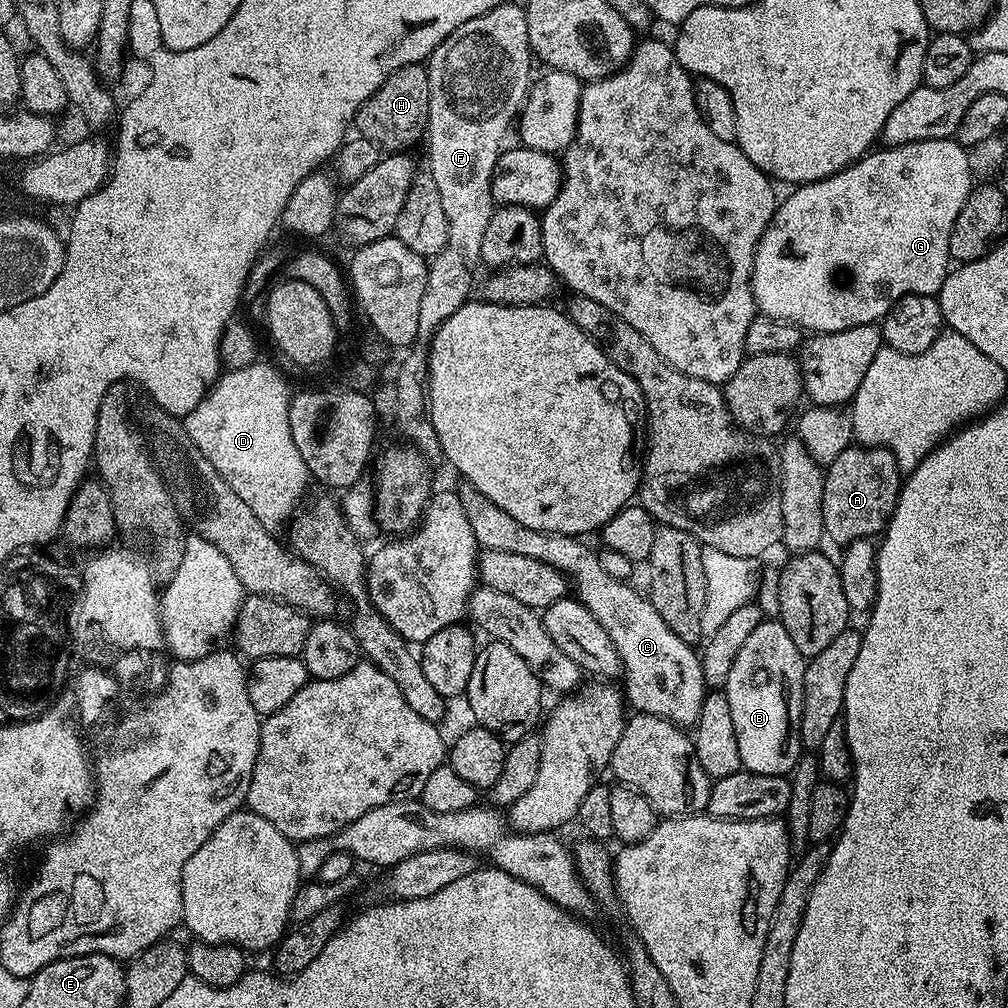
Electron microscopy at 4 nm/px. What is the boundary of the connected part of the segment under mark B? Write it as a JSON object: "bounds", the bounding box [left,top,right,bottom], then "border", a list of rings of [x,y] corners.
{"bounds":[722,619,806,776],"border":[[[765,619],[746,638],[738,659],[730,669],[730,678],[722,691],[728,695],[734,734],[738,734],[741,765],[754,774],[788,776],[802,755],[800,715],[804,697],[806,657],[786,634],[779,619]]]}

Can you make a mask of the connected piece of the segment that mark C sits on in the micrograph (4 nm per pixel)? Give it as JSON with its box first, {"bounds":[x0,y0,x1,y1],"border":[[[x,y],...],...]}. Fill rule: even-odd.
{"bounds":[458,483,706,725],"border":[[[461,483],[458,491],[470,530],[474,530],[474,538],[481,549],[506,550],[506,554],[538,558],[538,562],[546,562],[546,566],[554,566],[568,577],[575,599],[598,618],[598,626],[610,634],[610,642],[614,642],[618,650],[624,680],[622,692],[629,709],[666,718],[671,724],[695,725],[706,695],[697,649],[678,638],[678,634],[662,622],[662,614],[654,610],[652,601],[643,591],[635,592],[631,583],[610,578],[610,574],[602,570],[599,555],[592,553],[583,539],[530,530],[530,526],[522,526],[522,522],[510,518],[502,506],[494,506],[490,498],[469,484]]]}

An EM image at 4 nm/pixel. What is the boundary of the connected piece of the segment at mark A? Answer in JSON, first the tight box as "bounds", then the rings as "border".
{"bounds":[822,446,902,546],"border":[[[849,446],[827,465],[822,490],[822,522],[827,539],[837,546],[855,540],[876,538],[888,527],[888,520],[900,497],[902,473],[888,448]]]}

